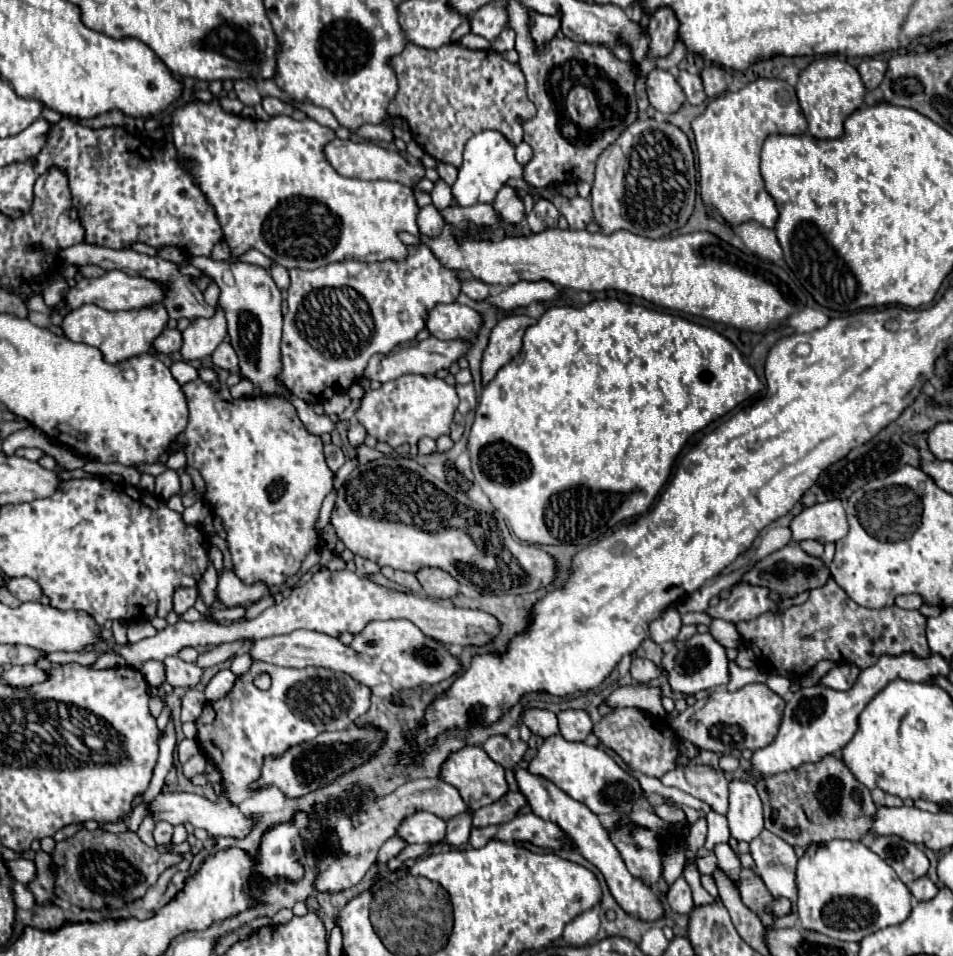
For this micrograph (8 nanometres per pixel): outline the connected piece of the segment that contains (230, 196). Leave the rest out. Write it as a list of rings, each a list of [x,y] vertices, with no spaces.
[[[212,96],[212,102],[200,102],[200,100],[190,100],[178,108],[172,110],[172,124],[170,124],[170,134],[172,134],[172,142],[178,154],[178,162],[184,164],[184,168],[188,170],[188,174],[192,176],[194,184],[202,190],[202,194],[208,198],[208,202],[212,204],[212,208],[216,210],[216,216],[220,220],[222,232],[224,232],[224,240],[230,244],[232,252],[238,256],[242,252],[246,252],[248,248],[256,248],[262,254],[266,254],[268,258],[272,258],[276,264],[282,264],[284,268],[302,268],[302,270],[314,270],[332,262],[342,262],[344,258],[350,260],[362,260],[362,262],[378,262],[378,260],[404,260],[408,256],[408,246],[404,246],[398,238],[398,232],[406,230],[410,234],[420,234],[418,232],[418,224],[416,224],[416,214],[418,214],[418,204],[414,200],[414,192],[408,186],[402,186],[398,182],[390,182],[390,180],[358,180],[358,178],[346,178],[340,176],[332,164],[326,160],[324,156],[324,146],[330,144],[330,140],[334,140],[334,132],[322,124],[318,124],[312,118],[304,118],[304,120],[294,120],[292,116],[270,116],[268,120],[258,120],[258,118],[244,118],[240,114],[232,114],[226,112],[220,106],[218,96]]]

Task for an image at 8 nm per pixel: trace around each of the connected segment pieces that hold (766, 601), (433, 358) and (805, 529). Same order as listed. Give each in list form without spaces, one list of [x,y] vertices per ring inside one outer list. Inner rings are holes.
[[[734,584],[730,596],[722,598],[718,606],[708,608],[712,618],[722,618],[728,622],[742,622],[758,618],[776,608],[776,602],[770,598],[770,588],[752,586],[752,584]]]
[[[434,336],[422,340],[422,342],[416,342],[416,344],[410,344],[410,346],[404,346],[404,348],[398,348],[390,354],[378,354],[378,356],[372,356],[368,366],[364,368],[362,372],[362,378],[368,378],[368,380],[376,380],[380,384],[388,382],[388,380],[394,380],[398,376],[404,376],[404,374],[436,374],[438,370],[442,368],[450,368],[452,362],[456,362],[460,356],[464,356],[468,352],[470,344],[462,342],[462,340],[450,340],[450,342],[444,342],[444,340],[438,340]]]
[[[828,500],[824,504],[814,504],[804,508],[792,522],[792,542],[818,540],[820,544],[838,542],[848,534],[848,520],[840,500]]]

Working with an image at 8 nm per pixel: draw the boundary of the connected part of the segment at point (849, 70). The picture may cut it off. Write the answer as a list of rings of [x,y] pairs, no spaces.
[[[830,56],[828,60],[812,62],[800,74],[798,84],[796,84],[798,102],[808,120],[808,134],[812,134],[814,138],[820,138],[820,140],[840,138],[844,132],[846,118],[862,106],[864,92],[866,92],[866,88],[860,80],[860,74],[846,60],[842,60],[838,56]]]

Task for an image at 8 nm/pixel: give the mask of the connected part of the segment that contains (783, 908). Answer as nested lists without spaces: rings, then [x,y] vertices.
[[[774,898],[772,902],[772,914],[778,918],[778,916],[784,916],[790,912],[790,900],[788,898]]]

